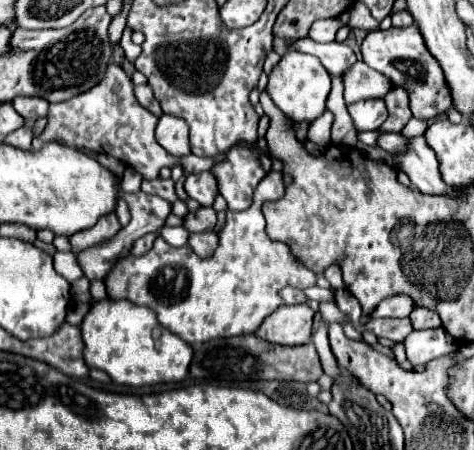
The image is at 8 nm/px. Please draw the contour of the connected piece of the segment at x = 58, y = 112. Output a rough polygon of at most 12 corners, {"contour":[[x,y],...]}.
{"contour":[[113,62],[95,88],[51,104],[33,150],[109,154],[155,180],[184,162]]}

